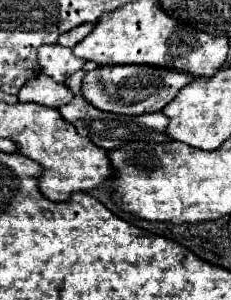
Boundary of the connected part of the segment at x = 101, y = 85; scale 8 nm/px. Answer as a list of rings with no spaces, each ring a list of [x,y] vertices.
[[[121,64],[121,66],[99,66],[93,72],[87,72],[83,78],[81,94],[87,98],[89,104],[97,106],[99,110],[105,112],[115,112],[115,114],[125,114],[125,116],[139,116],[145,112],[157,112],[163,110],[175,96],[177,92],[193,82],[197,76],[171,70],[171,68],[157,68],[157,66],[147,66],[147,64]]]

